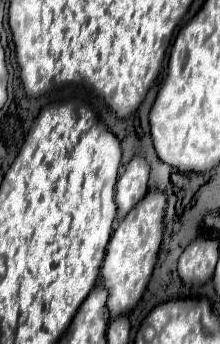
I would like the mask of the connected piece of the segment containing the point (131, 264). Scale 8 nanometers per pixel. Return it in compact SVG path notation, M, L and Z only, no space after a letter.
M148 191L144 195L144 199L124 217L124 221L120 221L118 229L114 231L108 249L106 249L106 257L102 263L102 277L104 277L104 285L110 293L108 297L108 313L110 319L122 315L124 311L130 311L142 297L156 257L158 257L158 249L162 243L162 219L164 219L164 207L166 207L166 195L162 191Z

